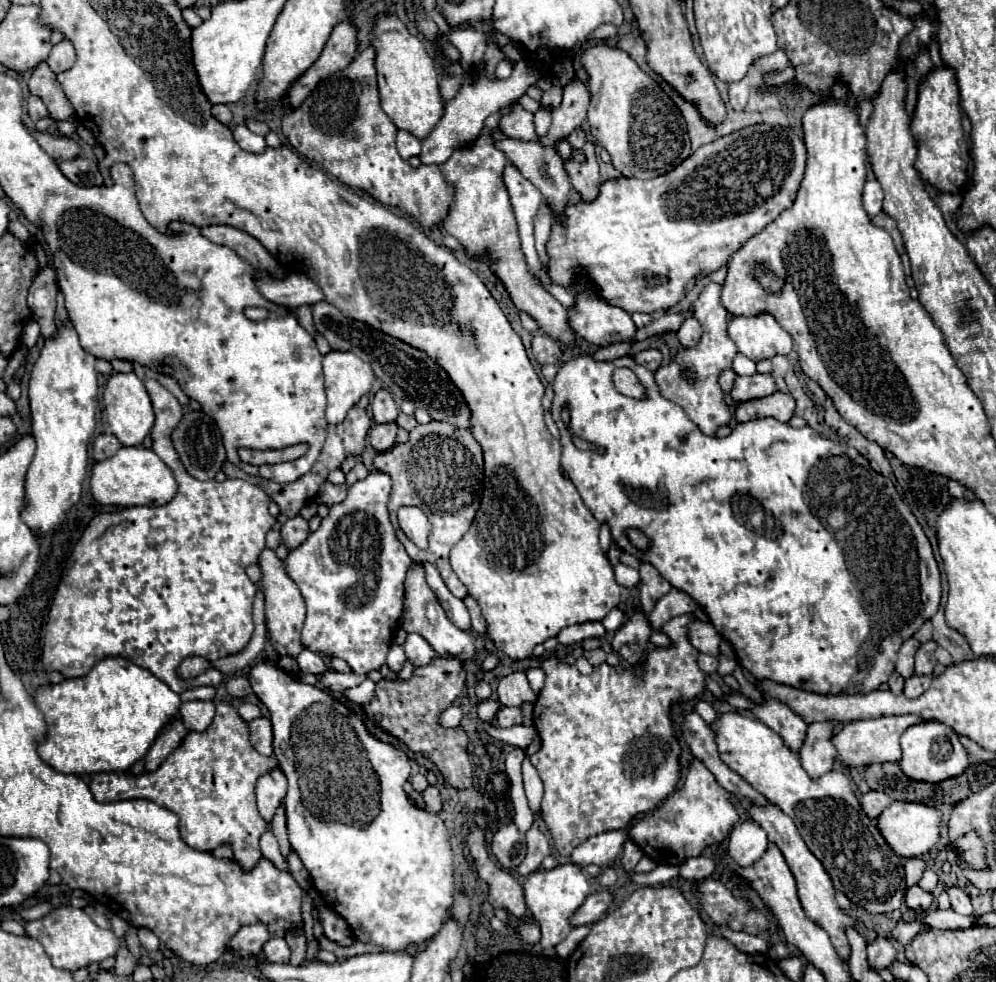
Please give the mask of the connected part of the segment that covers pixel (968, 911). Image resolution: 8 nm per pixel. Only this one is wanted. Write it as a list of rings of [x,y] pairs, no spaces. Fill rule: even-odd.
[[[952,886],[948,888],[948,894],[950,894],[950,902],[952,902],[952,908],[964,916],[972,916],[974,914],[974,908],[972,908],[972,902],[970,898],[958,888],[958,886]]]

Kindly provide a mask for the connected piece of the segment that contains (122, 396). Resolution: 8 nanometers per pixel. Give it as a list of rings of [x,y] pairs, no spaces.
[[[112,374],[104,396],[102,396],[102,420],[110,426],[112,434],[124,444],[124,446],[138,446],[148,434],[154,424],[154,412],[152,412],[152,402],[150,396],[144,388],[144,382],[134,374]]]

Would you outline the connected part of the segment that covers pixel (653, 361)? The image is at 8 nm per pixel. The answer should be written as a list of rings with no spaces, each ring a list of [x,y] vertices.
[[[644,350],[644,352],[636,354],[634,360],[636,360],[636,364],[646,366],[650,372],[656,372],[664,358],[662,358],[662,352],[660,352],[660,350]]]

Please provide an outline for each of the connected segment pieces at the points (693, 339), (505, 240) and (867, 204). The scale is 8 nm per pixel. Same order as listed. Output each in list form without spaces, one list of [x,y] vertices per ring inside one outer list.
[[[686,318],[680,326],[680,330],[676,332],[676,336],[686,348],[694,348],[700,342],[702,326],[700,326],[700,322],[696,322],[696,318]]]
[[[514,104],[504,106],[498,112],[490,114],[484,120],[484,128],[480,136],[468,148],[454,150],[452,156],[444,164],[440,164],[440,172],[444,174],[444,178],[456,186],[456,198],[448,210],[446,220],[442,222],[442,230],[458,238],[470,256],[480,254],[492,260],[494,262],[492,268],[498,274],[498,278],[504,282],[506,290],[510,292],[516,308],[522,312],[528,312],[548,336],[556,338],[564,346],[576,346],[578,336],[568,322],[568,310],[550,292],[546,292],[546,288],[538,280],[534,280],[532,272],[526,266],[524,254],[520,250],[518,224],[512,212],[508,190],[502,180],[504,166],[510,164],[510,160],[502,150],[496,148],[492,138],[492,134],[498,132],[500,118],[508,114],[512,108]]]
[[[868,180],[864,184],[864,192],[862,192],[862,204],[868,216],[876,216],[878,212],[882,212],[882,188],[876,180]]]

